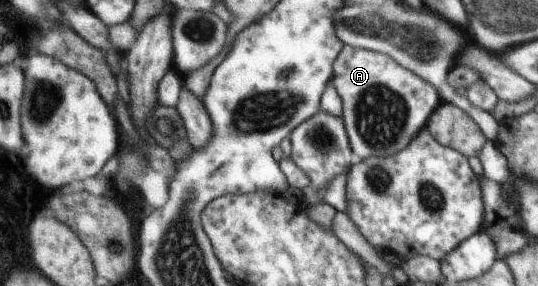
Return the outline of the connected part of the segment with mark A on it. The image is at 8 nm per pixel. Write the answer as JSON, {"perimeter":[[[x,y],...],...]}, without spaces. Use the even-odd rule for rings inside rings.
{"perimeter":[[[344,44],[335,59],[335,72],[330,84],[342,103],[342,119],[355,160],[383,158],[407,147],[411,139],[425,127],[430,115],[442,102],[436,88],[409,69],[397,64],[387,54]]]}

